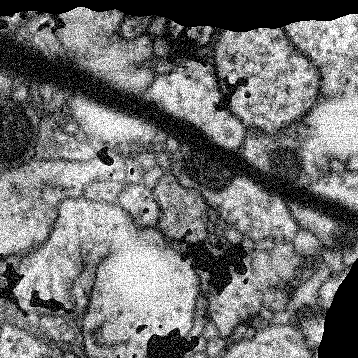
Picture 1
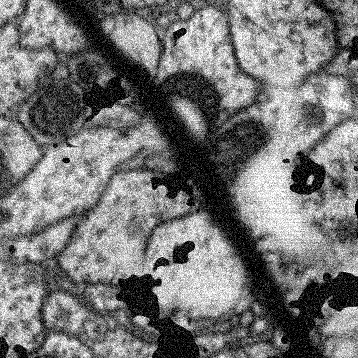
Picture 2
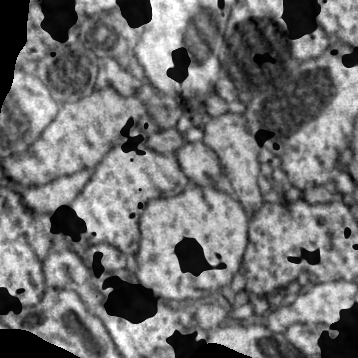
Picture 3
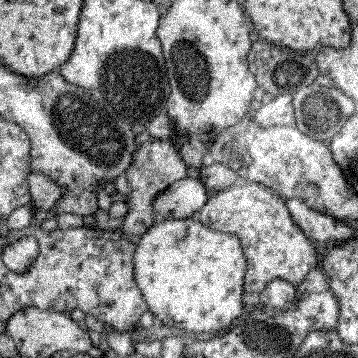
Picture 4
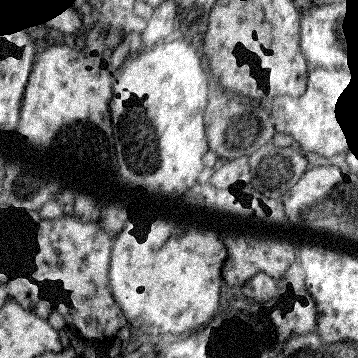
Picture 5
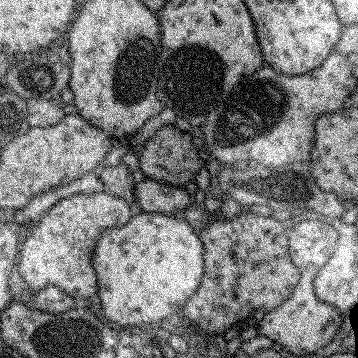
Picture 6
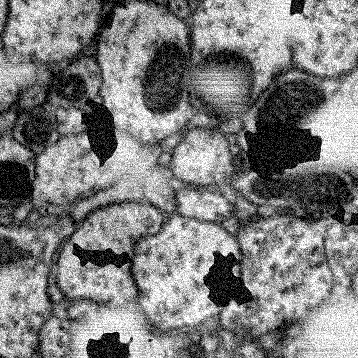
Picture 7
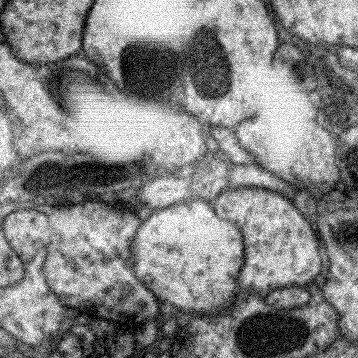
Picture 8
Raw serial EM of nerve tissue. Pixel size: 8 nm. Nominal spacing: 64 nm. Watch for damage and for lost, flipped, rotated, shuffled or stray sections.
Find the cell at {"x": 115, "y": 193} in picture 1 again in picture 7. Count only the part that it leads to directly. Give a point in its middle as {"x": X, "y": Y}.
{"x": 155, "y": 187}

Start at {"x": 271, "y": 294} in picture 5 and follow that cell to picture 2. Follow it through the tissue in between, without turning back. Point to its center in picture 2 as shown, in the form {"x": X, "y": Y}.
{"x": 102, "y": 297}

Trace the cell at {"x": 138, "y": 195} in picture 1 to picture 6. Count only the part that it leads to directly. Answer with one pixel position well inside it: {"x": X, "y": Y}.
{"x": 151, "y": 196}

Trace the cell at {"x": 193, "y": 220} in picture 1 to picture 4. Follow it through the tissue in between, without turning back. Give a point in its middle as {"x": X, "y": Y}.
{"x": 156, "y": 166}

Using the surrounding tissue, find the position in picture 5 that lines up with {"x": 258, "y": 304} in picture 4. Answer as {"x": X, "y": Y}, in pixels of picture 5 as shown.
{"x": 241, "y": 296}

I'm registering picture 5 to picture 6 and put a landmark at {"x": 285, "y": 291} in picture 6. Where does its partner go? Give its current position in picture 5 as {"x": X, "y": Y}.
{"x": 26, "y": 300}

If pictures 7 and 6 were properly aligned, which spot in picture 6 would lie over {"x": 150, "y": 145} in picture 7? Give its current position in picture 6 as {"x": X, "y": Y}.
{"x": 120, "y": 137}

